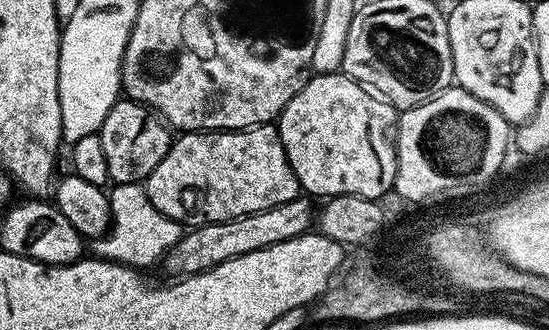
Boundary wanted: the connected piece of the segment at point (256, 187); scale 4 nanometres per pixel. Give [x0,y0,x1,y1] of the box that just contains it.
[145,123,301,226]

